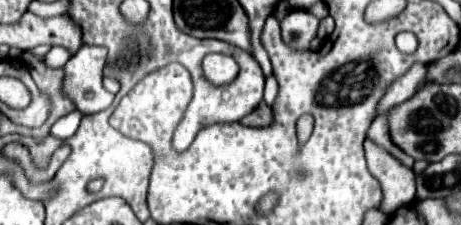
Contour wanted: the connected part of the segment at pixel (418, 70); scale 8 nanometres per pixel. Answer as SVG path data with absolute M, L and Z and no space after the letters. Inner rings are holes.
M413 64L405 76L399 76L395 78L395 82L391 82L391 86L387 88L387 94L381 98L379 106L377 106L377 114L375 116L381 116L385 110L389 110L391 106L399 104L399 102L405 102L407 98L411 98L417 90L417 86L421 84L419 80L425 78L425 70L427 66L425 64Z

